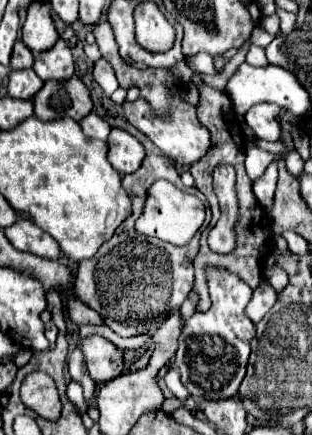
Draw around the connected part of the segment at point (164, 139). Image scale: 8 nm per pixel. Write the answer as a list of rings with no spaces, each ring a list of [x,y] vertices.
[[[137,100],[137,102],[123,102],[123,114],[125,118],[137,128],[141,130],[167,158],[171,160],[177,160],[179,164],[185,164],[189,166],[191,162],[199,160],[211,146],[211,140],[209,140],[209,132],[207,128],[203,128],[195,116],[195,106],[183,102],[183,100],[177,100],[177,104],[173,104],[173,116],[169,116],[169,120],[161,120],[161,116],[157,116],[153,112],[153,108],[149,108],[149,102],[147,100]]]

